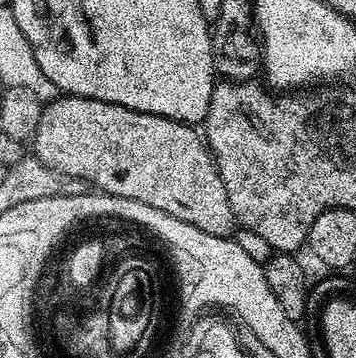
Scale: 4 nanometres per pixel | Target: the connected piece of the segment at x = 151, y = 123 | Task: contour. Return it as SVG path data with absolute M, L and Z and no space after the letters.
M60 95L42 108L31 148L44 165L83 179L94 190L147 203L147 207L175 215L175 219L183 219L183 223L191 223L191 227L199 227L199 231L207 231L207 235L228 237L234 232L235 218L227 199L227 187L223 187L223 179L202 134L192 125L143 111L131 111L99 99Z

